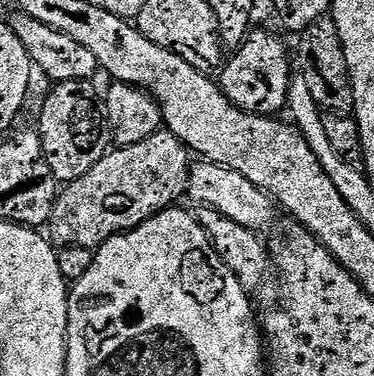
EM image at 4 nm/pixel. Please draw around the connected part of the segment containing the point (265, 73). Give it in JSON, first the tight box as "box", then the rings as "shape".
{"box":[219,31,295,116],"shape":[[[250,31],[240,48],[228,57],[227,63],[220,69],[219,83],[235,106],[245,112],[254,112],[257,116],[273,116],[288,105],[295,64],[290,49],[289,52],[285,49],[284,42],[275,33],[257,31]]]}

